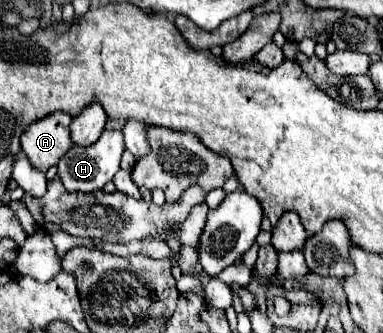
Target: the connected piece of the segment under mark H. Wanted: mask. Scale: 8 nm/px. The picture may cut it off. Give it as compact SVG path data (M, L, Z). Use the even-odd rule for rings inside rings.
M104 132L100 140L92 146L74 146L62 160L58 162L58 176L66 184L70 192L96 192L102 190L106 182L114 178L114 174L120 170L120 158L124 154L124 136L122 132Z

